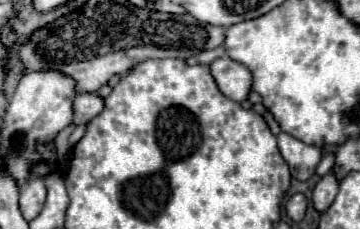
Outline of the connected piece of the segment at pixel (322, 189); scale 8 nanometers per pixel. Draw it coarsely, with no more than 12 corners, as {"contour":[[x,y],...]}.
{"contour":[[337,167],[313,189],[313,205],[323,213],[337,197]]}

